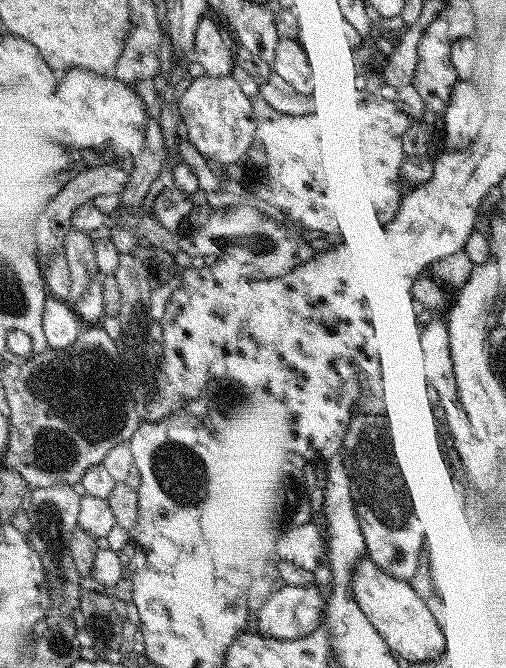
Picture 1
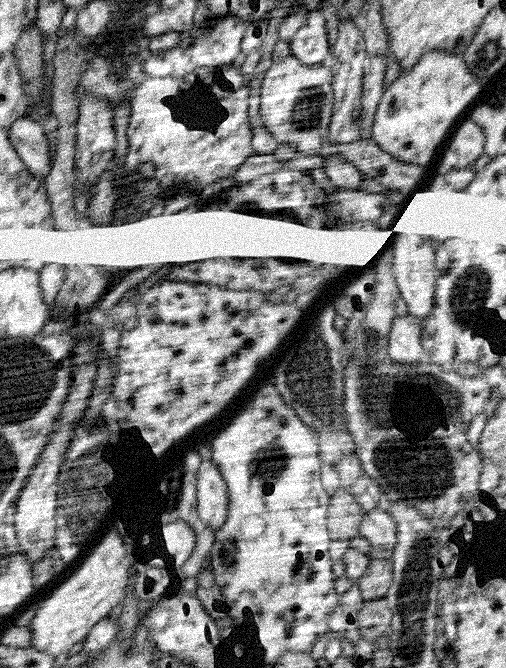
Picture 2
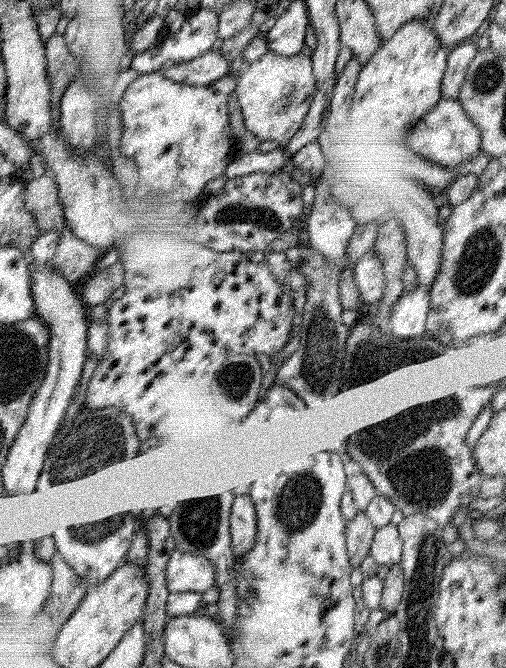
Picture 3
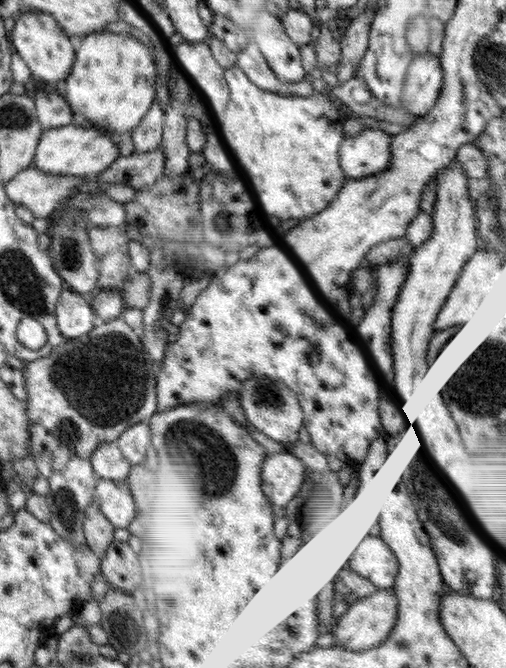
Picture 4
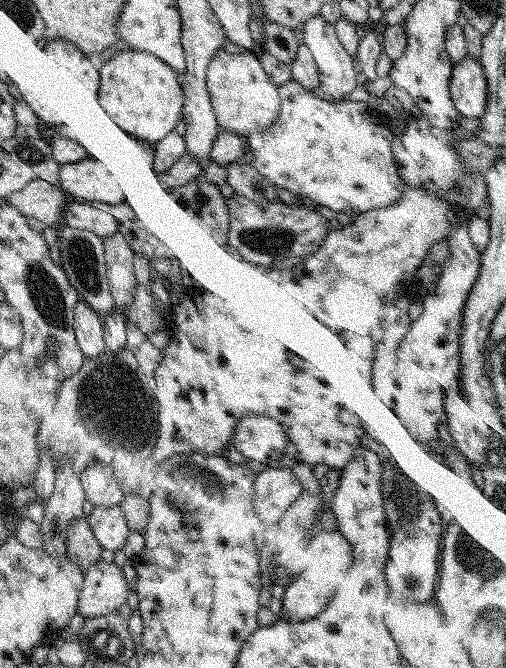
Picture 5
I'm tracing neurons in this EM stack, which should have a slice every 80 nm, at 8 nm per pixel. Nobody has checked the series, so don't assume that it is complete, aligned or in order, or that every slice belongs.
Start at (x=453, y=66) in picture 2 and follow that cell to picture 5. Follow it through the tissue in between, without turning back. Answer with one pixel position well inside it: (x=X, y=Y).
(x=141, y=98)

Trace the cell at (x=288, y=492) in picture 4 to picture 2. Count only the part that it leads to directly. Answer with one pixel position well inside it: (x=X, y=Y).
(x=211, y=490)

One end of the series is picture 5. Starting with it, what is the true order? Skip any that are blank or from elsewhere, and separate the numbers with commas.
5, 4, 1, 3, 2

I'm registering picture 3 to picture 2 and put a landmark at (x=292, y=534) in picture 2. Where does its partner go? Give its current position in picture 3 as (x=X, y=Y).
(x=319, y=569)

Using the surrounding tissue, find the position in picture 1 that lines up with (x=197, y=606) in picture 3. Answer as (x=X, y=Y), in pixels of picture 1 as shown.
(x=282, y=581)

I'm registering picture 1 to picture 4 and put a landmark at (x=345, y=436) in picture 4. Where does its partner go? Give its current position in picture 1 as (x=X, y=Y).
(x=306, y=434)

